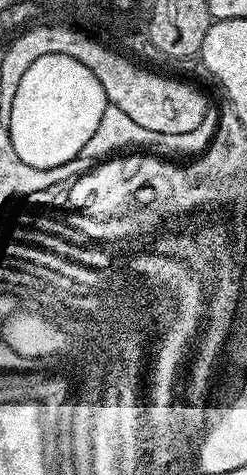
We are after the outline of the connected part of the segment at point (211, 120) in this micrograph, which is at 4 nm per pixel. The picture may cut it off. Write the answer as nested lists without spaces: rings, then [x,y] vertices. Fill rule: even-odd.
[[[207,94],[201,97],[204,102],[204,114],[201,114],[200,122],[190,130],[175,132],[157,132],[137,124],[130,116],[114,105],[108,105],[106,112],[102,114],[102,118],[98,122],[98,127],[94,130],[94,135],[90,136],[86,144],[83,145],[82,152],[72,161],[57,166],[57,168],[46,169],[48,178],[52,178],[52,187],[56,188],[63,185],[63,182],[69,183],[87,173],[90,163],[109,157],[114,153],[128,150],[137,146],[136,144],[146,144],[148,146],[156,146],[168,152],[176,152],[178,154],[192,154],[190,156],[198,156],[208,148],[210,143],[215,139],[216,124],[218,122],[218,112],[216,110],[215,101]]]

